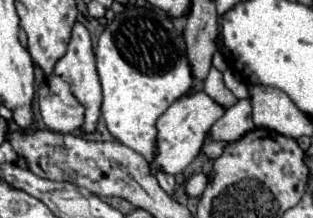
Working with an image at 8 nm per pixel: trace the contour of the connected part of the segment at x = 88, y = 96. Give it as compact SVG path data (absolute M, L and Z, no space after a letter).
M76 23L74 29L72 29L72 39L68 43L68 51L66 55L56 63L54 67L54 73L58 77L62 77L70 89L72 89L72 95L84 105L86 109L86 117L84 117L84 125L82 125L82 133L94 133L96 131L96 125L98 125L98 119L100 119L100 105L102 105L102 87L100 87L100 81L98 81L98 73L96 73L96 65L94 65L94 51L92 51L92 41L90 41L90 33L88 29L82 25L82 23Z

